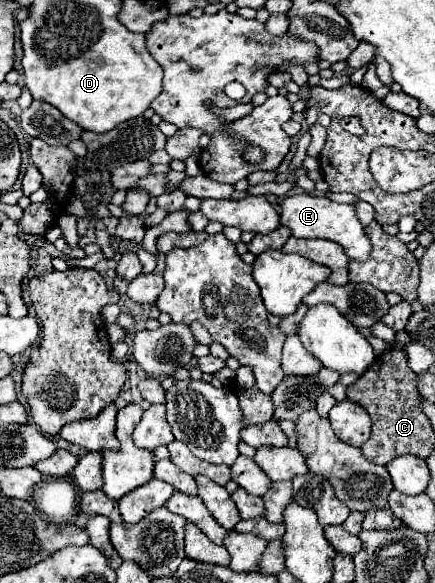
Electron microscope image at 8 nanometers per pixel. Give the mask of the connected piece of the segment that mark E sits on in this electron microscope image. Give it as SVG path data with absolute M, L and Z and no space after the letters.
M291 195L281 203L281 225L287 225L293 237L319 237L339 243L345 253L355 261L367 261L371 253L371 241L365 233L365 227L359 223L355 205L341 205L327 197L319 195Z

